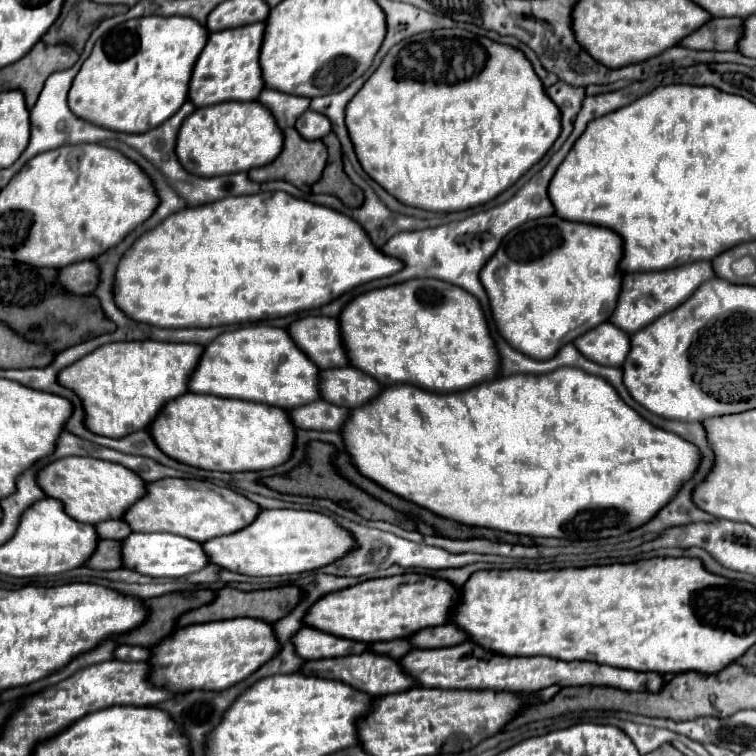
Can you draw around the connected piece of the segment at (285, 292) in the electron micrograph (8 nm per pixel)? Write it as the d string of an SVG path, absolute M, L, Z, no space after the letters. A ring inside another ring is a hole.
M273 192L267 202L265 194L253 194L253 196L229 196L225 200L217 200L213 204L203 204L203 206L191 206L181 212L171 214L165 222L161 222L157 228L151 232L145 232L123 256L123 260L117 266L115 282L117 282L117 294L115 294L115 304L133 320L145 322L151 326L159 328L211 328L211 326L229 326L229 324L249 324L249 322L259 322L267 318L281 318L305 310L315 310L321 308L345 292L351 292L353 288L367 284L377 278L387 278L397 274L401 268L401 260L393 260L391 256L385 256L373 242L369 240L367 232L361 230L361 224L357 224L351 216L341 214L333 208L313 204L307 200L293 198L287 192Z

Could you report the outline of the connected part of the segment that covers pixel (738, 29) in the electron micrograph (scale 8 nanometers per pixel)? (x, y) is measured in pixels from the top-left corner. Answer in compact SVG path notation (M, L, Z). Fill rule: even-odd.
M713 18L703 28L681 40L681 46L693 50L739 50L743 36L743 20L739 18Z

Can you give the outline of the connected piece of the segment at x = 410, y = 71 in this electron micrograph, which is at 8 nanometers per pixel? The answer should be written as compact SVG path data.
M443 28L443 30L433 30L433 32L421 32L409 40L399 42L389 50L389 54L383 58L381 66L371 74L371 78L365 82L365 86L355 94L355 98L349 102L347 108L347 128L349 136L355 144L357 158L363 166L363 170L377 182L381 184L389 194L393 194L399 202L431 210L431 212L457 212L465 210L471 206L485 204L493 198L497 198L501 192L505 192L509 186L513 186L531 166L535 166L547 150L553 146L553 142L561 134L561 112L549 96L545 96L545 86L535 74L531 62L525 58L525 54L519 48L507 46L493 42L485 36L475 38L473 32L461 30L461 28Z

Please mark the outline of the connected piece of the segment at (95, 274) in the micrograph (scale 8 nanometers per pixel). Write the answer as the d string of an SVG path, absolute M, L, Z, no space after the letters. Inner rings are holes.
M83 260L77 264L69 264L67 268L59 270L61 284L73 294L93 294L99 284L99 266L93 260Z

